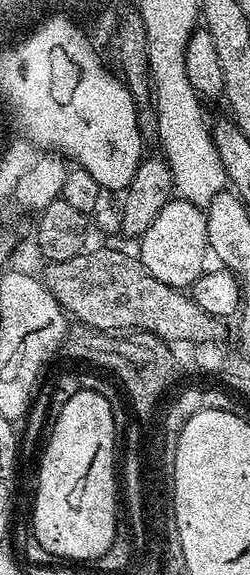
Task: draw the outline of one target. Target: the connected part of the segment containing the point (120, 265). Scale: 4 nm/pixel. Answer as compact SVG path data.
M117 248L90 250L82 250L74 258L52 261L41 274L45 288L78 323L110 334L149 332L168 344L181 341L196 346L224 341L226 323L207 314L184 291L155 279L140 257Z

